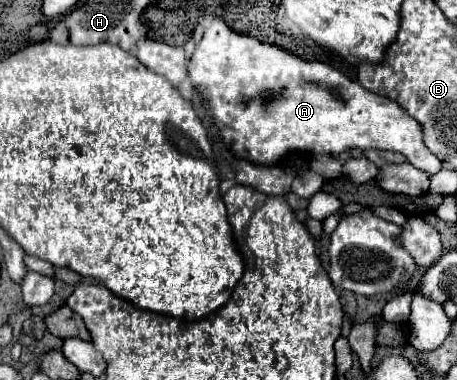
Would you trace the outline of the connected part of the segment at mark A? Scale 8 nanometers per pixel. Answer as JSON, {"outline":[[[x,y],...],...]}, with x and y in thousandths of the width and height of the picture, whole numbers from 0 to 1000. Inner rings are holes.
{"outline":[[[479,45],[462,50],[457,71],[449,76],[444,103],[414,161],[414,197],[422,229],[444,250],[466,324],[484,339],[492,387],[514,413],[540,418],[549,408],[549,424],[558,429],[597,434],[619,408],[650,392],[685,397],[689,408],[737,408],[759,392],[847,392],[886,408],[895,429],[934,450],[939,461],[952,461],[965,445],[961,413],[952,413],[926,376],[926,339],[917,318],[904,318],[904,308],[886,297],[869,266],[803,239],[781,213],[764,208],[716,166],[667,161],[602,118],[584,118],[558,97],[514,87]]]}

